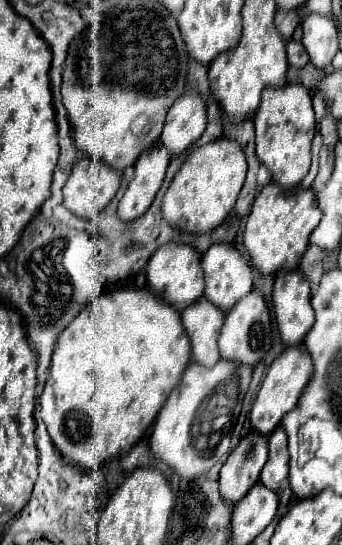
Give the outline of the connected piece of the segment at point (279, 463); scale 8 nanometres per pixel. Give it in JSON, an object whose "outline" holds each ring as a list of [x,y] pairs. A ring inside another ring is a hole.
{"outline":[[[279,426],[279,430],[273,430],[269,436],[269,460],[261,470],[261,484],[277,490],[279,484],[289,474],[289,454],[287,454],[287,434]]]}

